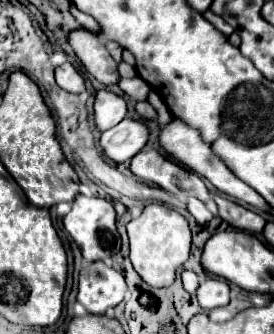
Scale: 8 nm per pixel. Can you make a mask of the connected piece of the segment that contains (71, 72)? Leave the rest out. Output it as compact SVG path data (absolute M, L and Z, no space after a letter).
M65 62L65 64L61 64L59 68L55 68L55 80L57 80L57 84L59 84L63 90L67 90L67 92L71 92L71 94L81 94L81 92L85 92L85 80L83 80L81 74L73 68L71 62Z

